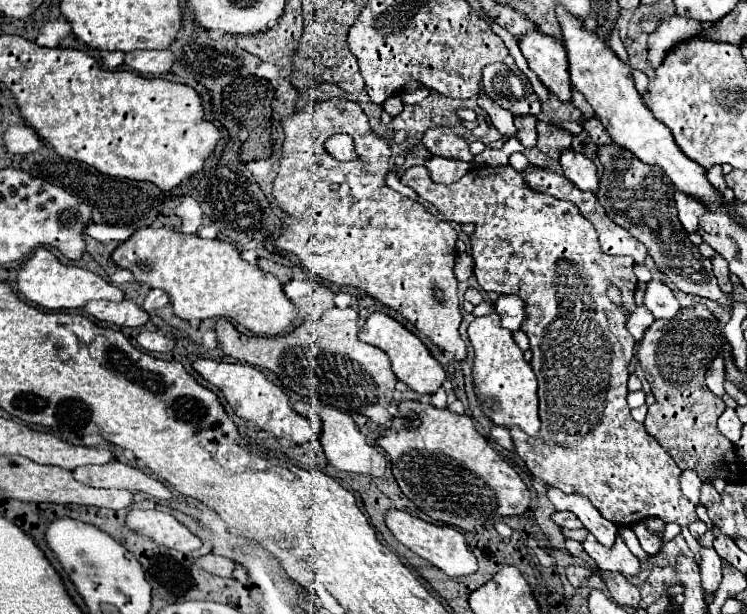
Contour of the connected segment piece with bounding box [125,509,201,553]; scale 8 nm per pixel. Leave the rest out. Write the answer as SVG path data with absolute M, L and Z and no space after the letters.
M131 509L125 517L125 527L135 531L137 535L143 535L145 539L151 539L157 545L183 553L191 553L201 547L199 537L195 537L185 525L163 511Z

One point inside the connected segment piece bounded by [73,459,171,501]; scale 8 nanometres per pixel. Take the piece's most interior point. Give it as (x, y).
(114, 474)

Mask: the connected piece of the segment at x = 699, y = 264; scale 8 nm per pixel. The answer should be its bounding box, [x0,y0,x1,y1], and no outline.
[595,143,731,309]

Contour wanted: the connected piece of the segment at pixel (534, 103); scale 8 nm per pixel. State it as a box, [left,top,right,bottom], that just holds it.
[483,63,541,115]

